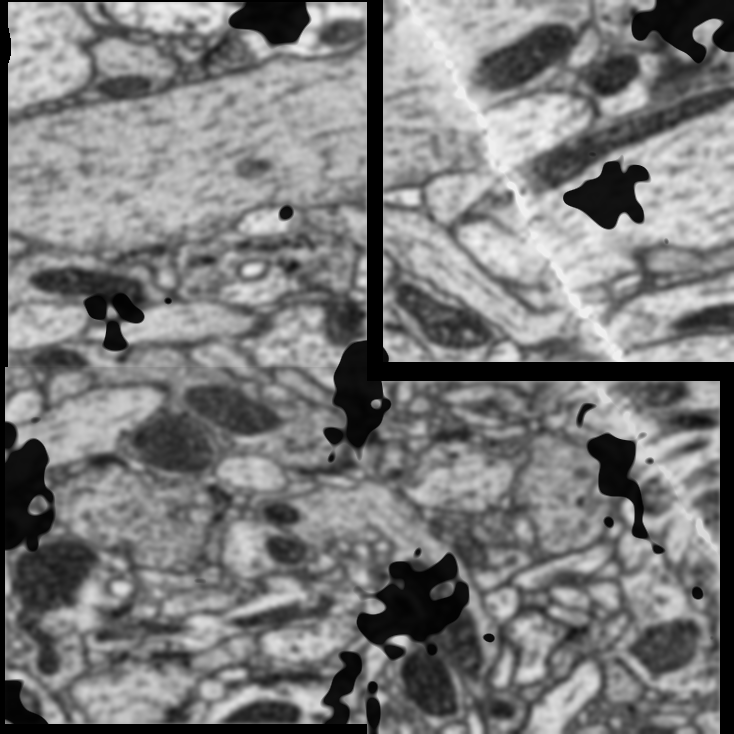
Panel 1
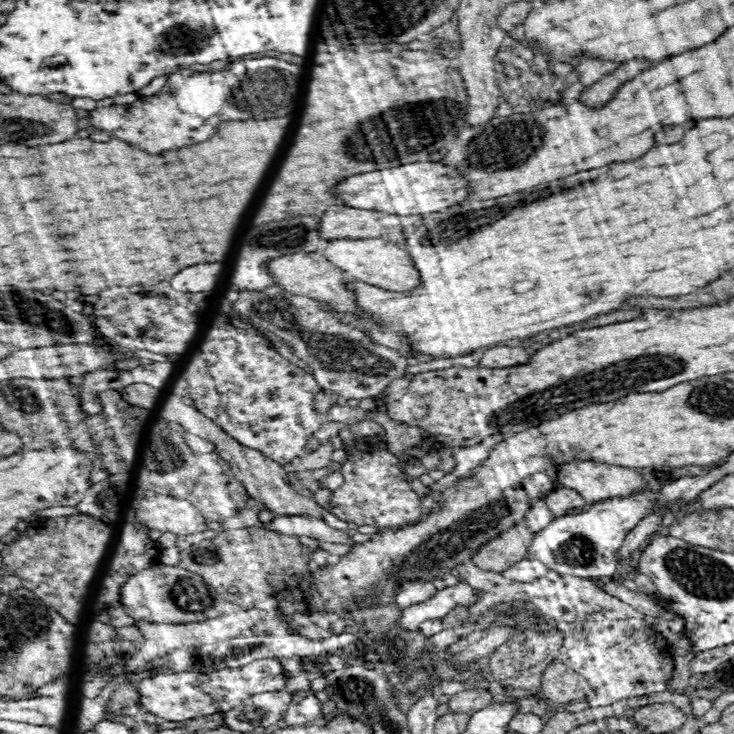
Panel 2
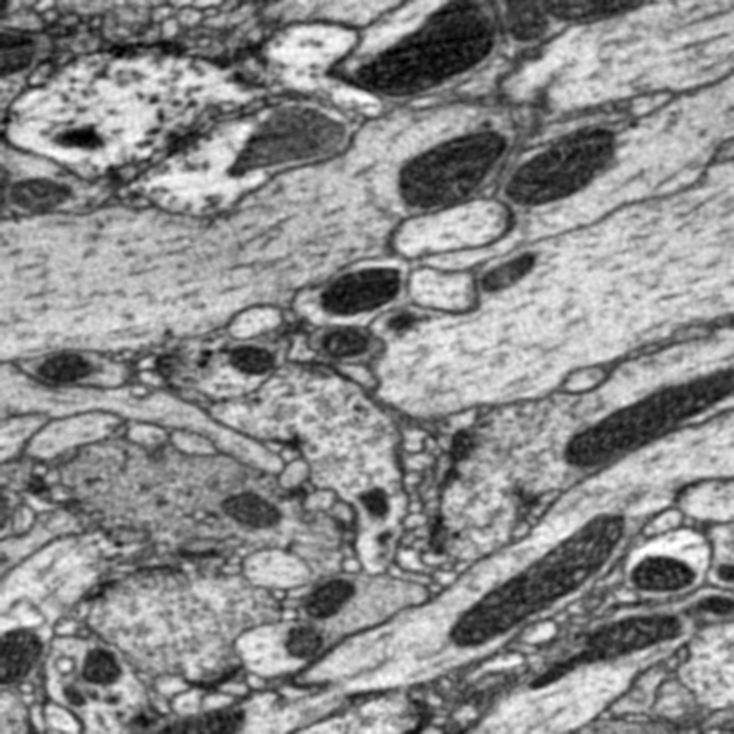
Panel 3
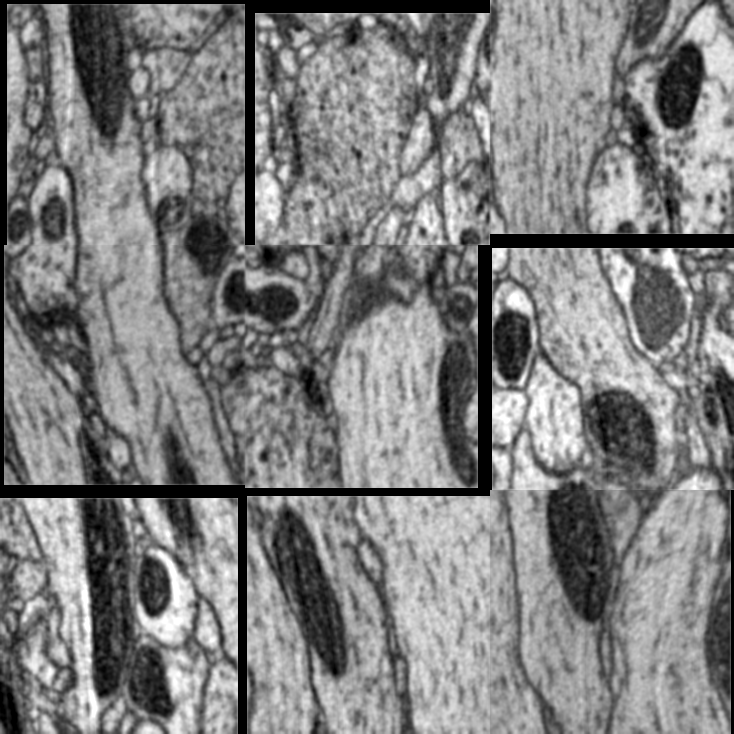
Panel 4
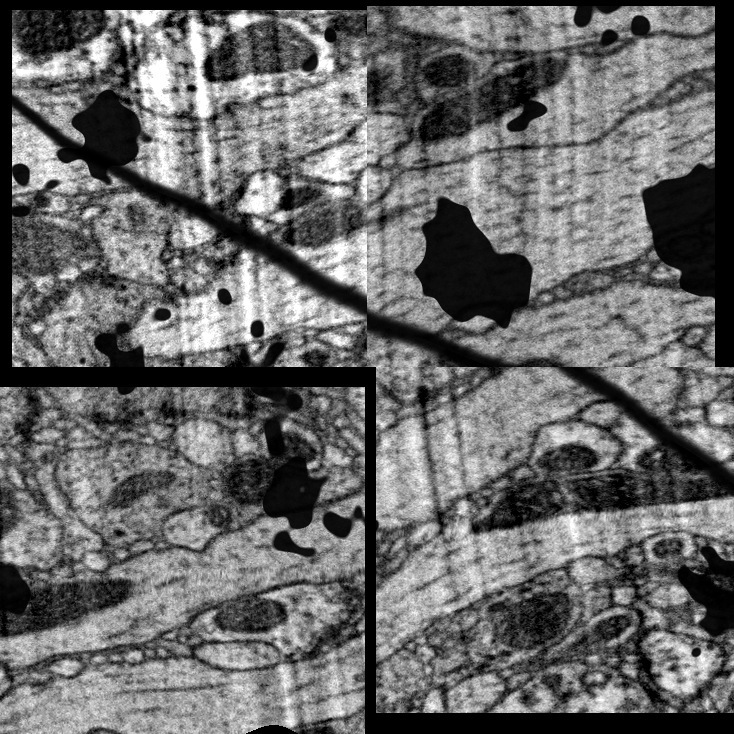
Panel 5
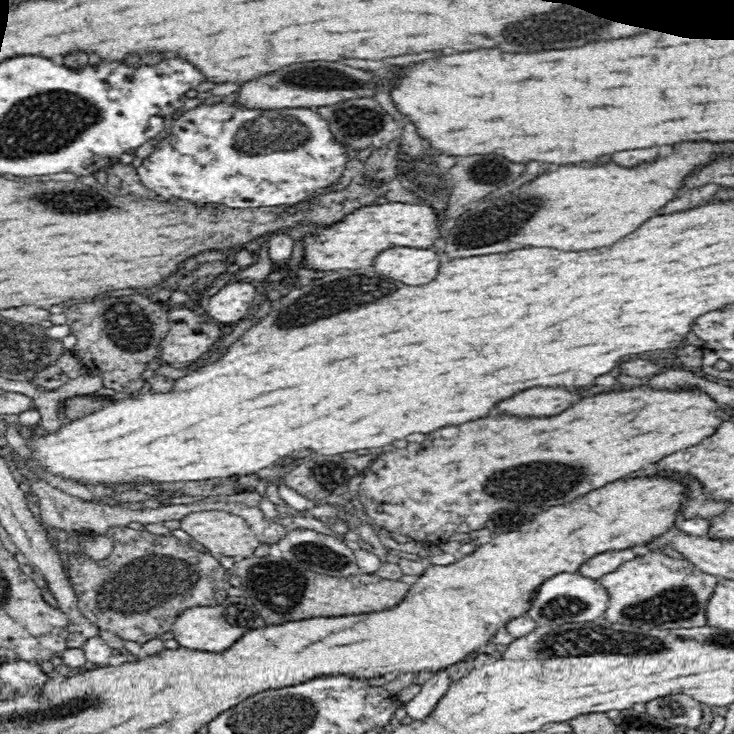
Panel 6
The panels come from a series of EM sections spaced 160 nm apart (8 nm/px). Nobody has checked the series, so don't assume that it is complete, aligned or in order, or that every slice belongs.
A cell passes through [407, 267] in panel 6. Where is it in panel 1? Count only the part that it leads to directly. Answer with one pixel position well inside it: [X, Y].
[502, 257]

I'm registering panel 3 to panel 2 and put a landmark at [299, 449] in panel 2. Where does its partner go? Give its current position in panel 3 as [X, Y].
[404, 493]

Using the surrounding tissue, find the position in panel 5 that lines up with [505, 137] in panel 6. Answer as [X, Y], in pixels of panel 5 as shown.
[463, 34]

